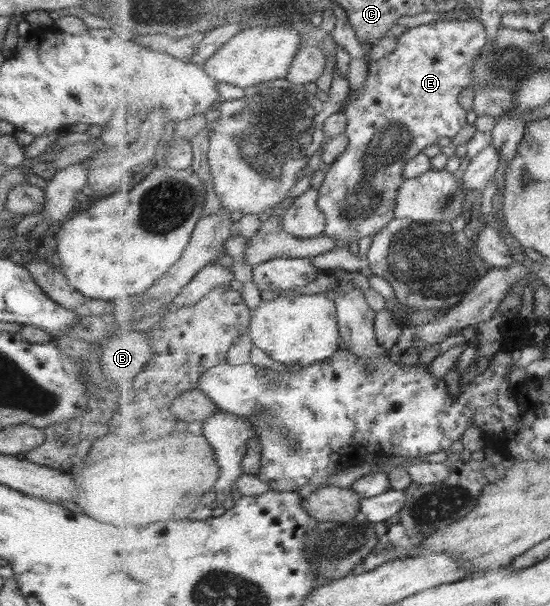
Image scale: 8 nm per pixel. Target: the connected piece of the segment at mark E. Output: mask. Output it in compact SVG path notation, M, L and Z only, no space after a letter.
M479 17L471 20L435 20L429 24L421 24L409 28L406 32L398 35L396 37L396 47L389 55L368 64L368 75L361 95L357 98L348 96L348 99L343 104L342 112L347 119L347 128L344 133L349 138L347 149L339 156L339 159L336 159L330 165L322 185L318 189L320 193L318 205L326 215L325 234L333 239L359 241L361 237L367 237L367 235L375 236L376 233L379 233L392 219L396 218L396 197L399 195L400 187L405 181L403 172L407 162L417 154L421 154L425 147L437 143L441 137L455 137L472 120L473 117L459 103L459 93L461 93L461 89L464 87L473 88L476 85L474 83L474 75L472 74L472 65L476 63L476 59L480 57L489 43L485 26Z

